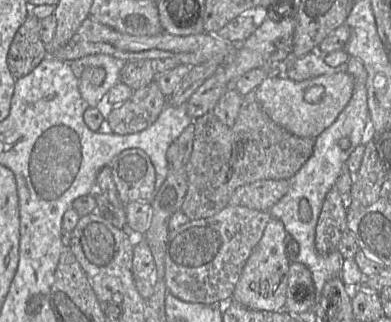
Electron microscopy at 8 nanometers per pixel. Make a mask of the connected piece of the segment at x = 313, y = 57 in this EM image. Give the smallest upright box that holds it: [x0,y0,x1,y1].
[270,51,369,304]

